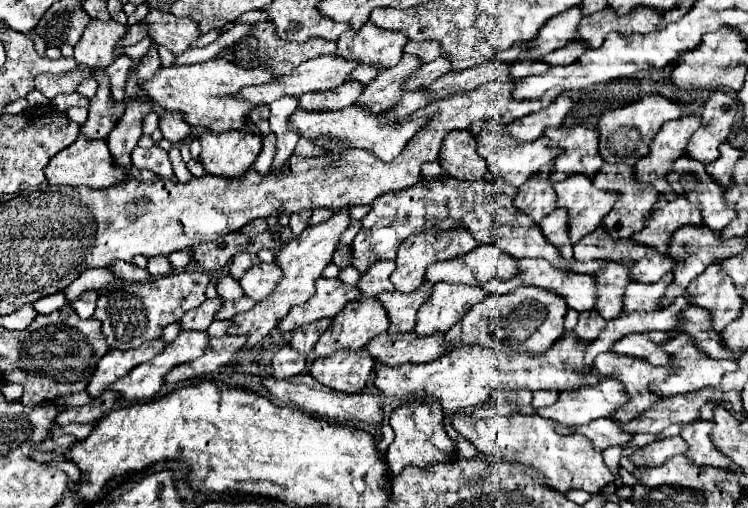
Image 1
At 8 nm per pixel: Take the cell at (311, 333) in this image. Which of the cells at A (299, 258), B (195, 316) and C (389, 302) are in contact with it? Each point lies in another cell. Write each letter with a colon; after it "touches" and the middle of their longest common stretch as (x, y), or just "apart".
A: apart
B: apart
C: apart

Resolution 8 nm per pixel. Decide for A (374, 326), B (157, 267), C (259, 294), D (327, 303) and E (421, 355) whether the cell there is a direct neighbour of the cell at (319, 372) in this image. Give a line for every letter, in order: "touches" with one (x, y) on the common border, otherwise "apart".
A: touches (337, 350)
B: apart
C: apart
D: apart
E: touches (368, 354)

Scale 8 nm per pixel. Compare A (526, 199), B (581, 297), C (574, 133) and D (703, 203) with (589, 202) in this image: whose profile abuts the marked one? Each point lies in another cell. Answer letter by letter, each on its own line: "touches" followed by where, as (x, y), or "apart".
A: touches (555, 194)
B: apart
C: touches (581, 174)
D: apart

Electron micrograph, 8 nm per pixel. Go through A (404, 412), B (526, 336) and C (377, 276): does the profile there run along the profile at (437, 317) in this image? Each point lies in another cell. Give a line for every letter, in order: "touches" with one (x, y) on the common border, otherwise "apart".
A: apart
B: touches (466, 313)
C: apart

